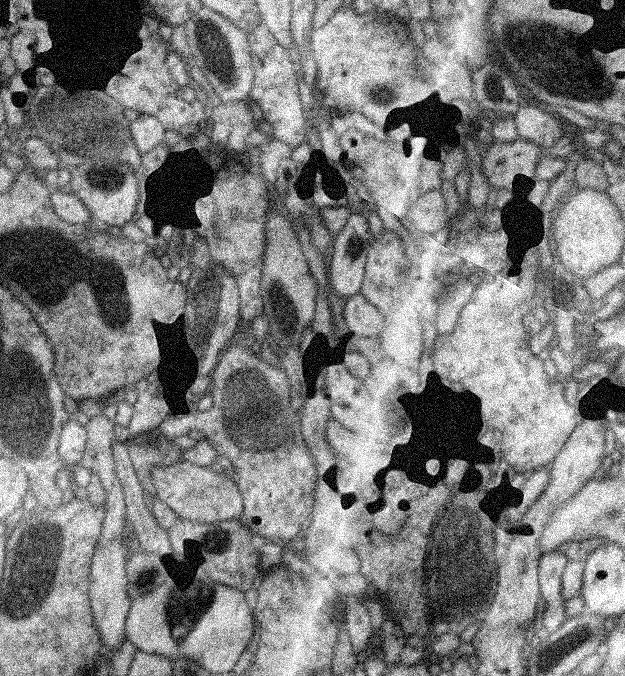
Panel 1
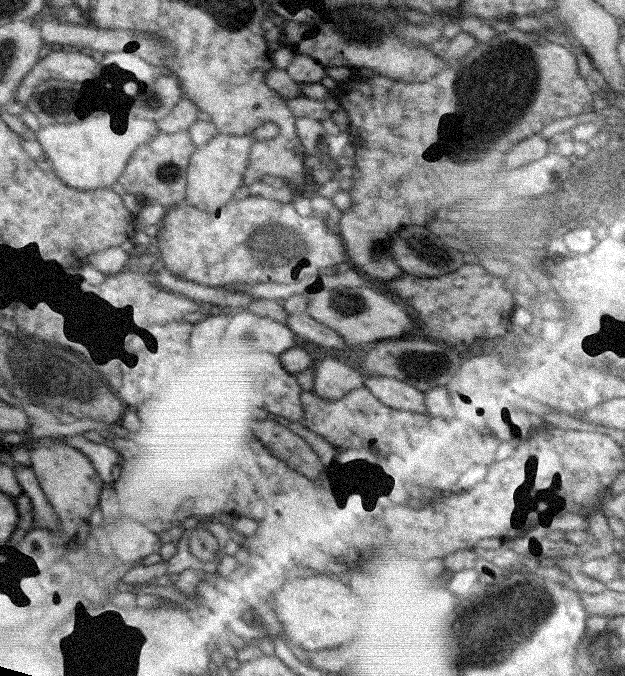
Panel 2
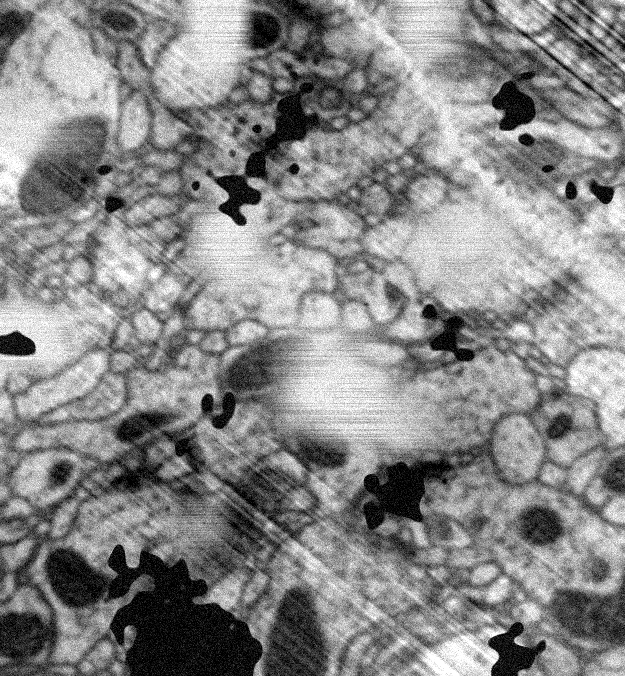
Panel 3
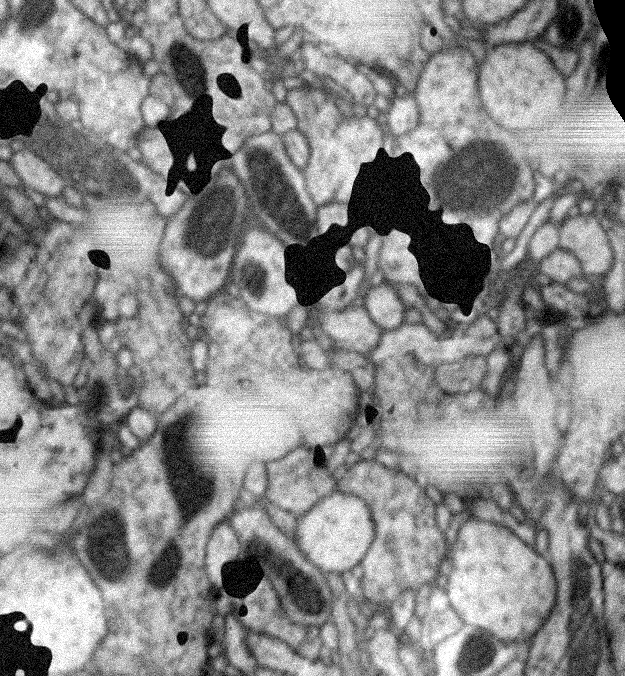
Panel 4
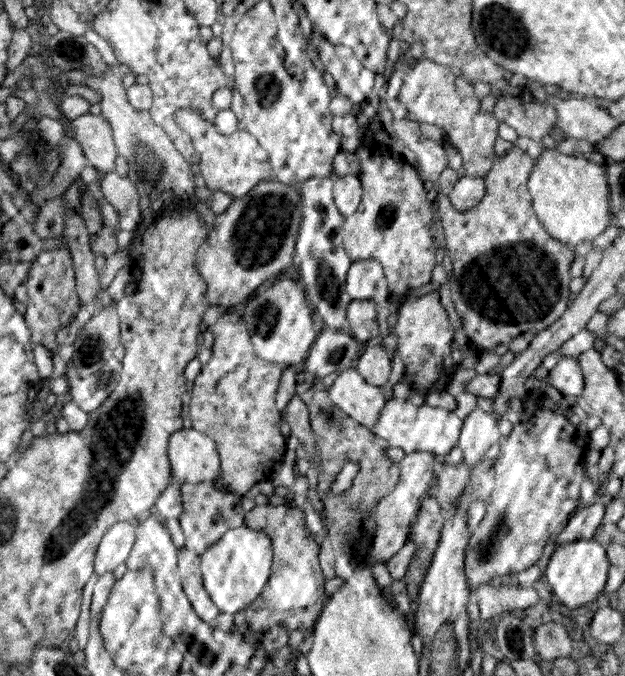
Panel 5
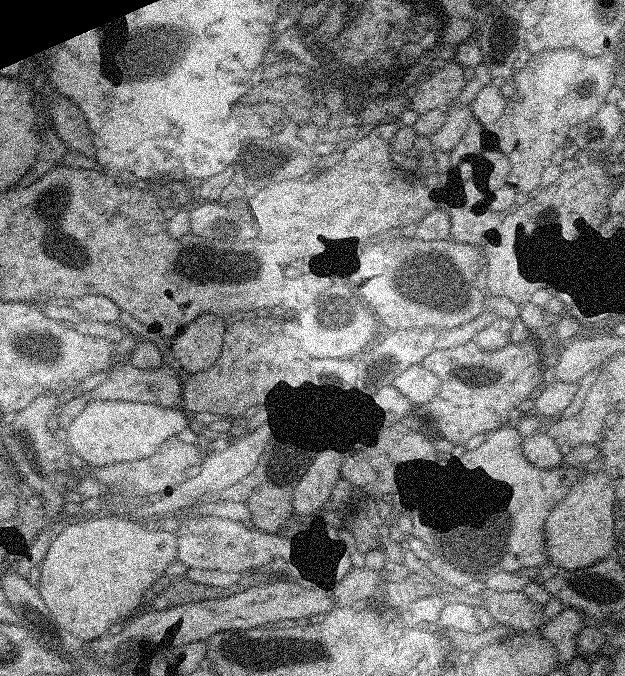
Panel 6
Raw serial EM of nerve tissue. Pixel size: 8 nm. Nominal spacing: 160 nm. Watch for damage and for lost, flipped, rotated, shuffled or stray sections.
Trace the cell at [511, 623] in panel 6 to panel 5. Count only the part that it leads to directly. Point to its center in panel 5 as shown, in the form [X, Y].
[617, 258]

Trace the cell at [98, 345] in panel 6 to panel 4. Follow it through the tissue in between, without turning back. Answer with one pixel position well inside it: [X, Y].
[258, 606]

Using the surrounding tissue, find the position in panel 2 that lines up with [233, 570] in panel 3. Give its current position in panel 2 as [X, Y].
[521, 192]

